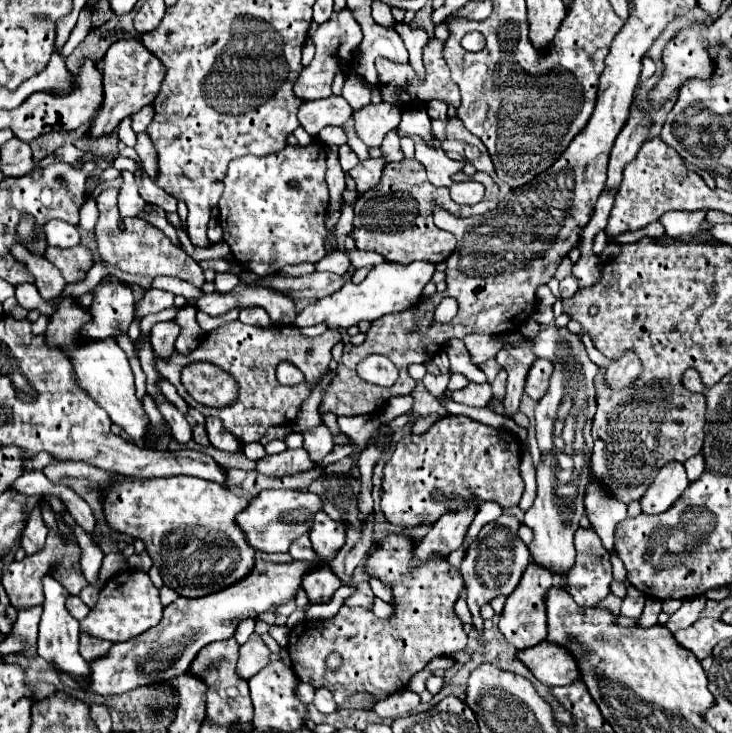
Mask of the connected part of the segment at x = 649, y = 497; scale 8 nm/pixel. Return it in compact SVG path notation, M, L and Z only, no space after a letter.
M669 461L661 467L655 481L647 487L641 505L643 513L655 515L667 511L683 493L683 489L689 485L685 465L679 461Z

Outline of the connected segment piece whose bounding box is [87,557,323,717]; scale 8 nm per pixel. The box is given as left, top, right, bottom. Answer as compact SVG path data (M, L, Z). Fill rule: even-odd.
M255 559L255 565L253 565L253 571L239 579L235 585L229 585L227 589L221 589L217 593L211 593L207 597L197 597L197 599L187 599L187 597L179 597L175 603L167 605L165 611L163 611L163 617L159 621L159 625L147 629L145 633L141 633L139 637L131 639L131 641L123 641L123 643L115 643L111 645L111 649L103 655L103 657L97 657L95 661L89 663L91 671L89 671L89 693L95 693L95 695L121 695L121 693L127 693L131 689L137 689L141 685L155 685L159 683L157 687L157 703L153 705L153 709L149 709L149 715L151 717L159 717L161 715L161 707L167 709L173 705L173 699L177 695L175 687L171 683L163 683L163 681L171 681L175 677L179 677L179 673L187 673L189 671L189 665L191 661L195 659L195 655L199 653L201 647L205 647L207 643L213 643L213 641L221 641L221 639L227 639L227 637L233 637L233 631L237 627L239 621L247 619L247 617L257 617L259 613L263 611L269 611L271 605L281 605L285 603L287 599L291 599L297 589L301 587L301 581L303 581L303 573L311 571L313 567L321 565L323 561L315 559L311 563L305 563L305 561L291 561L291 563L265 563L263 559Z

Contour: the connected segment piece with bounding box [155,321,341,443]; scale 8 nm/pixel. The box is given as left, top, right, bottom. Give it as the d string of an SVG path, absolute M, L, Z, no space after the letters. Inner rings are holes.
M231 321L231 323L223 323L219 329L213 329L211 333L207 333L207 337L201 339L199 347L193 349L189 355L173 353L169 359L155 357L155 367L157 367L159 375L169 379L177 387L179 395L193 409L201 411L205 417L221 419L223 427L229 433L233 433L239 441L249 443L249 441L259 441L269 427L293 423L297 419L297 415L301 411L301 403L311 395L313 385L327 373L329 363L331 363L331 347L339 341L341 341L341 333L337 329L327 329L323 335L309 339L309 337L303 337L299 333L299 329L293 325L257 327L257 325L245 325L241 321ZM307 349L311 349L309 355L307 355ZM201 359L203 361L217 361L219 367L229 369L231 375L237 377L239 397L237 397L235 405L231 405L227 409L207 409L205 405L199 405L185 391L185 387L181 385L181 367L183 367L183 363L201 361ZM281 359L295 363L303 371L305 381L295 385L295 387L279 385L279 381L275 377L275 367Z

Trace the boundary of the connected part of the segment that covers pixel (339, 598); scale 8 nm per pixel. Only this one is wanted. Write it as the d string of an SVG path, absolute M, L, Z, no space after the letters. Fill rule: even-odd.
M340 586L331 601L310 607L306 613L307 620L317 621L336 615L345 600L356 591L356 586Z

